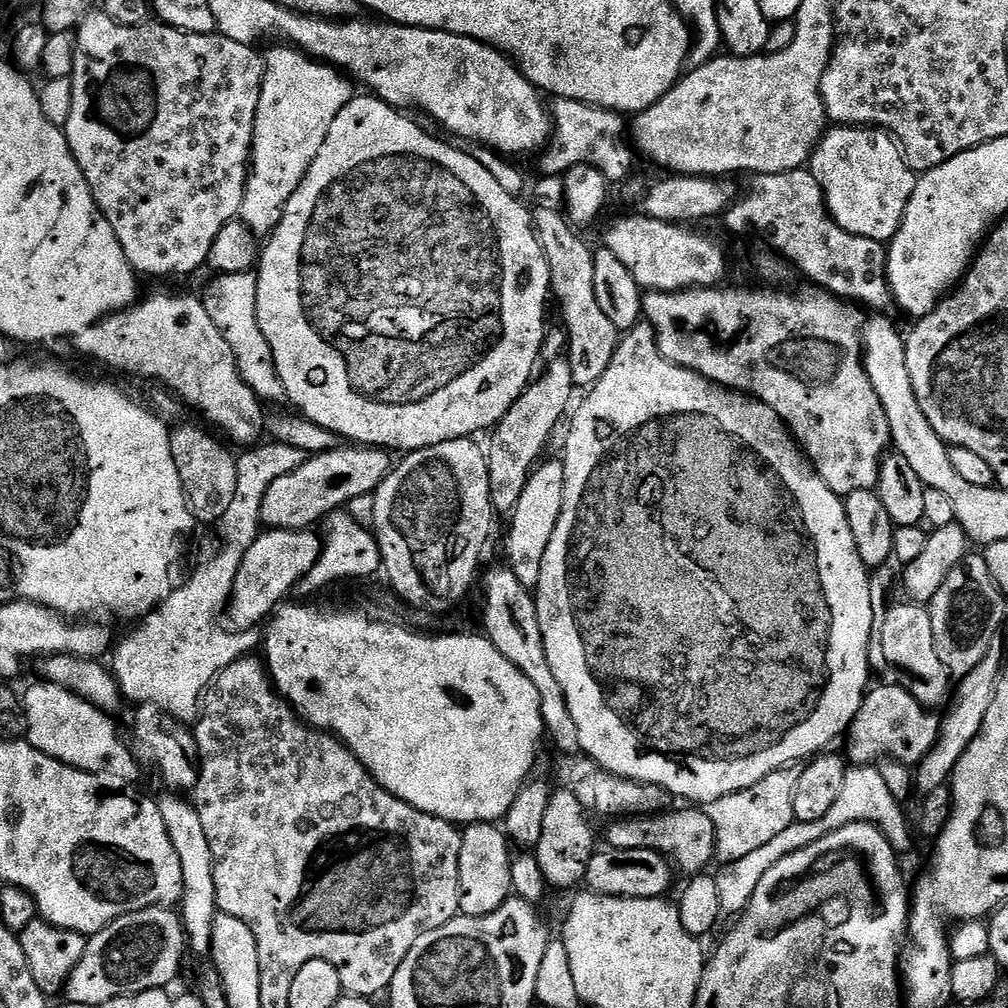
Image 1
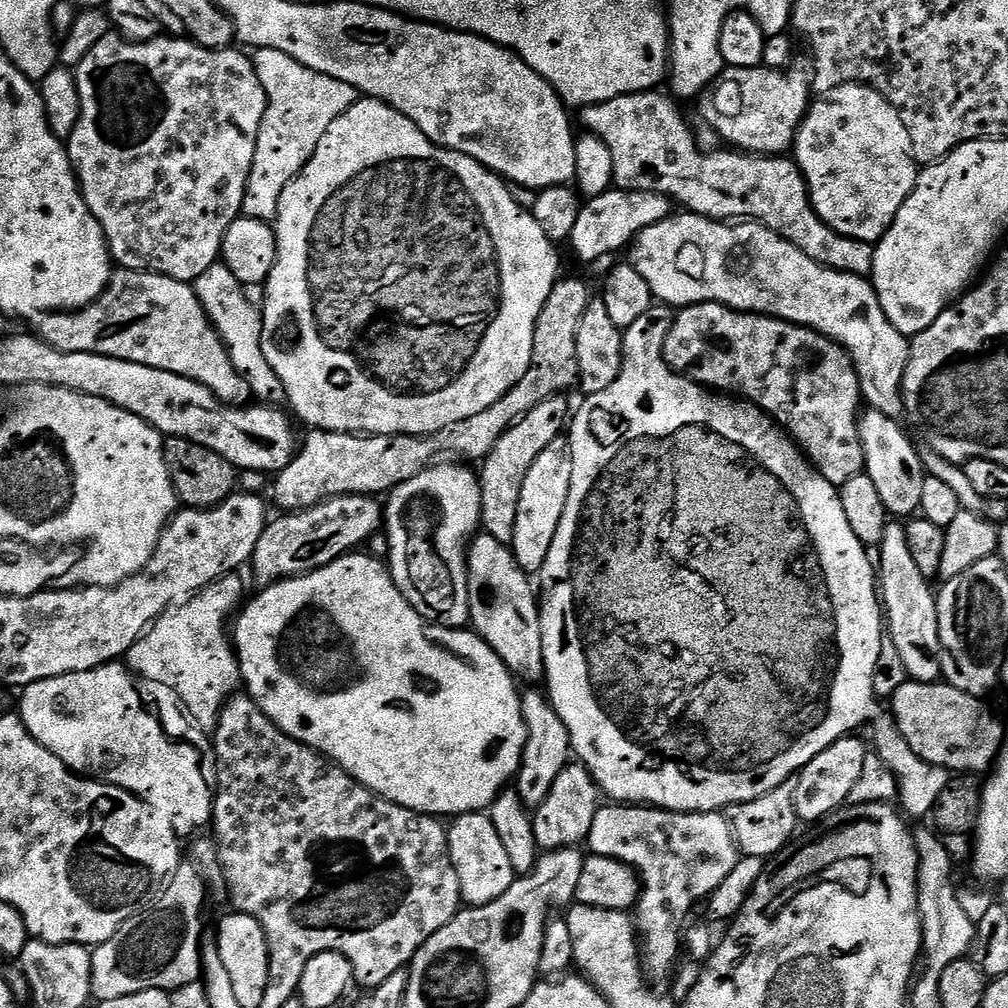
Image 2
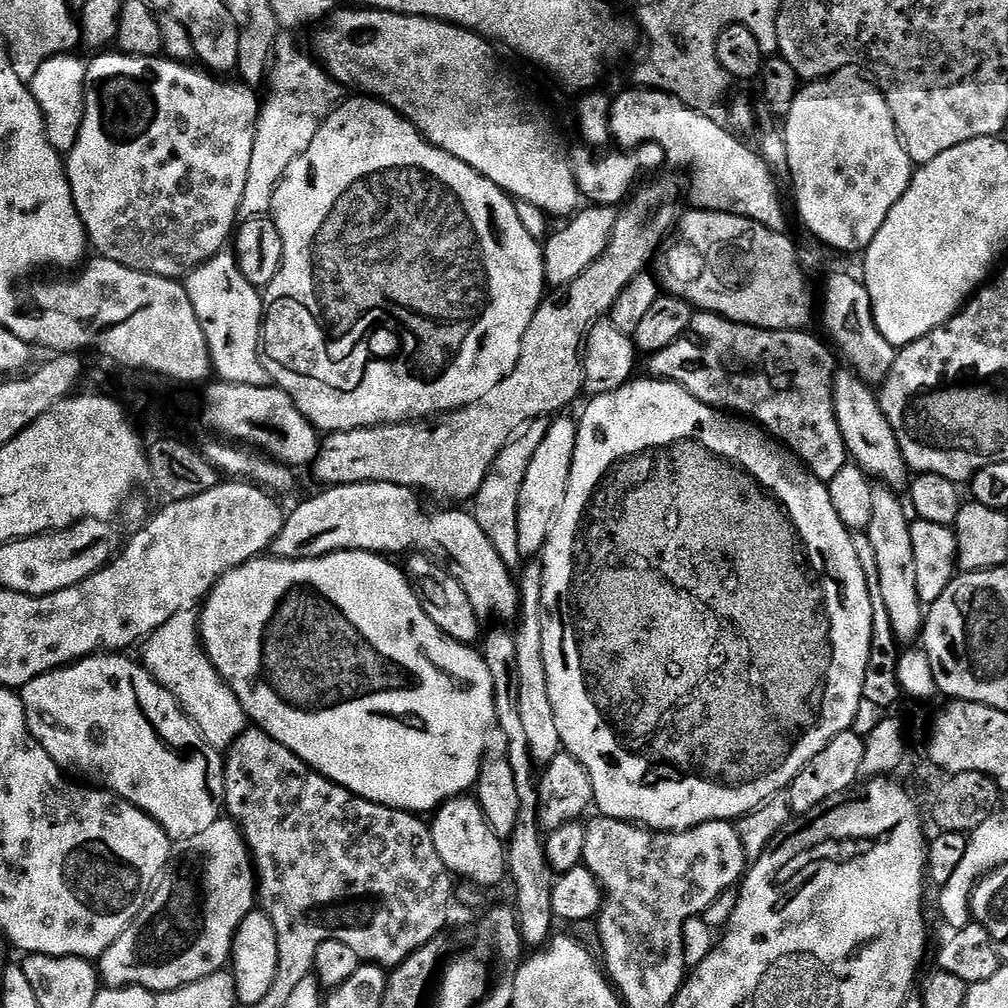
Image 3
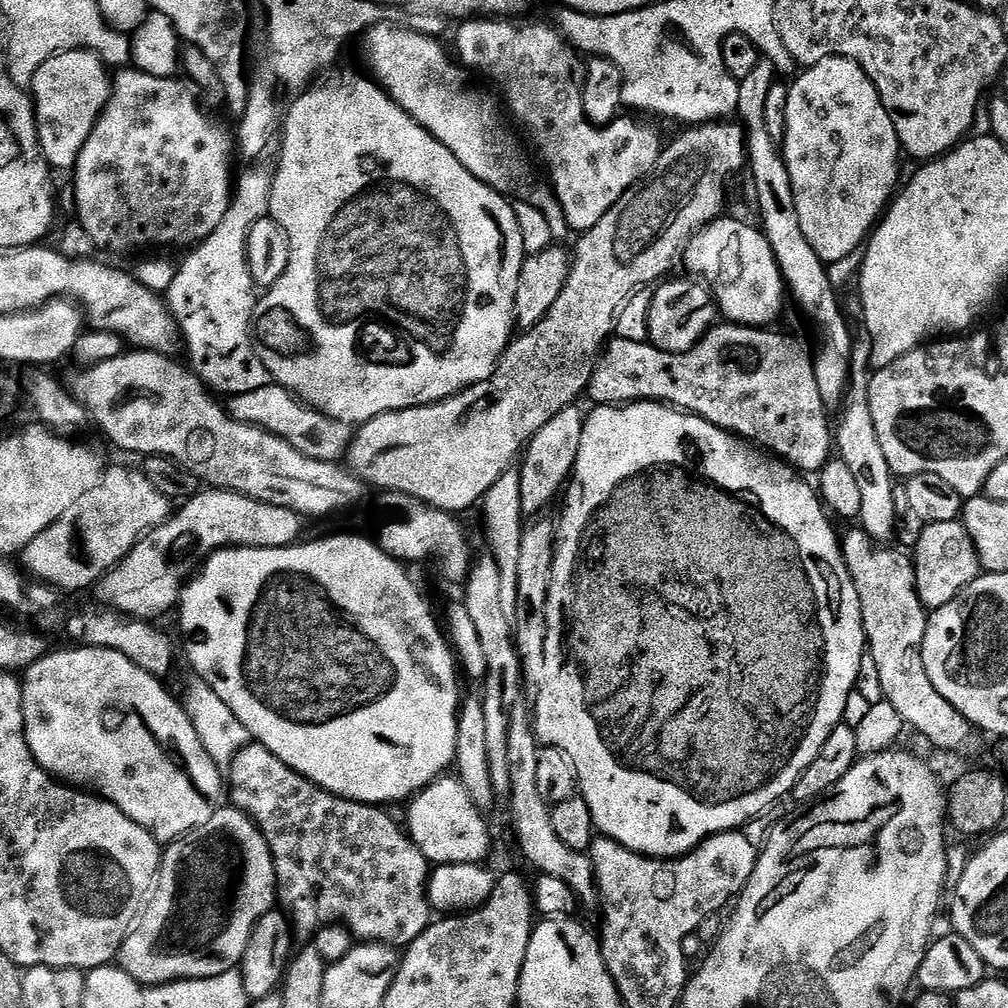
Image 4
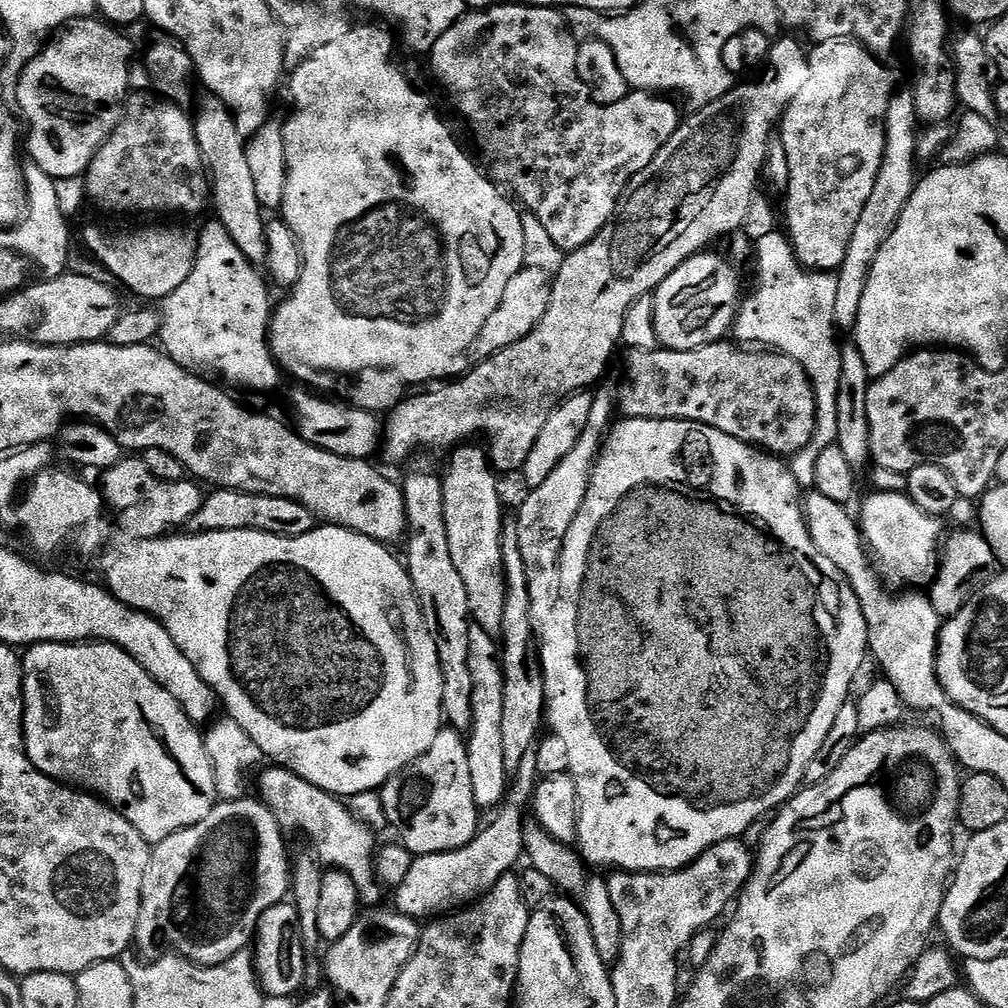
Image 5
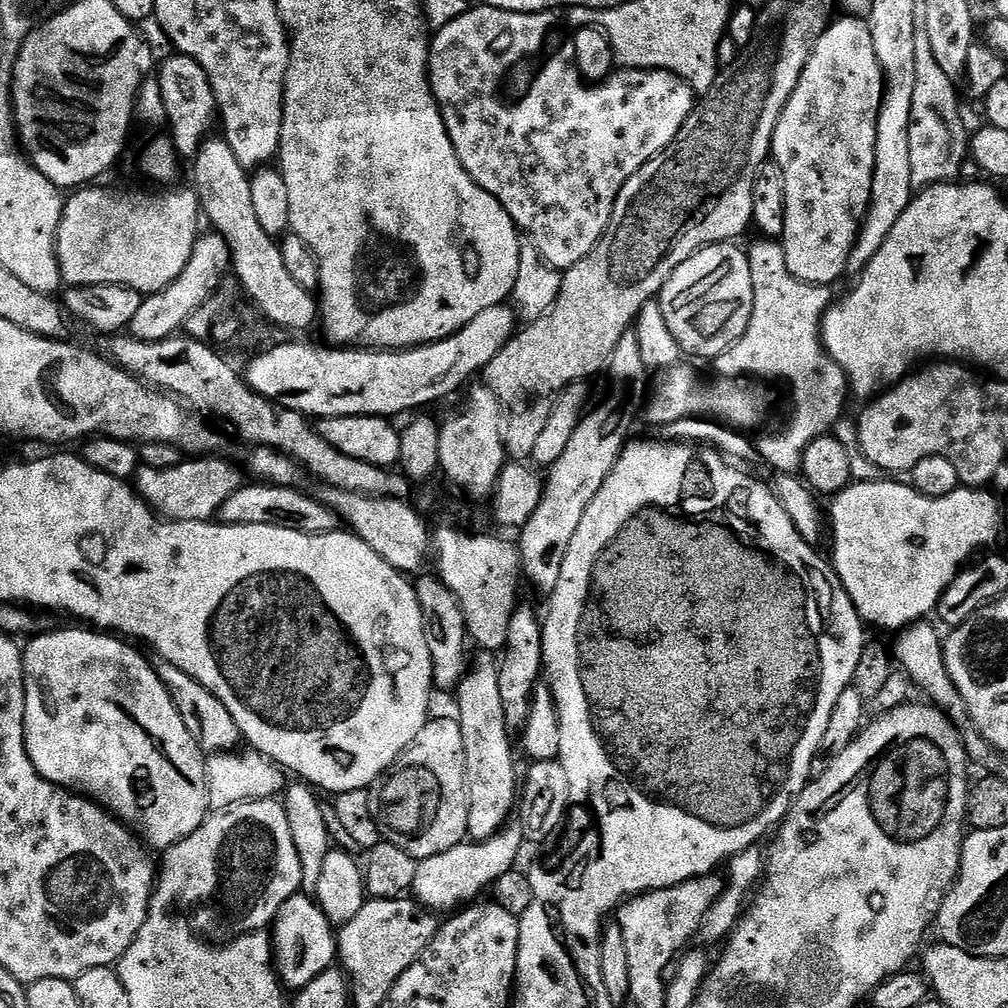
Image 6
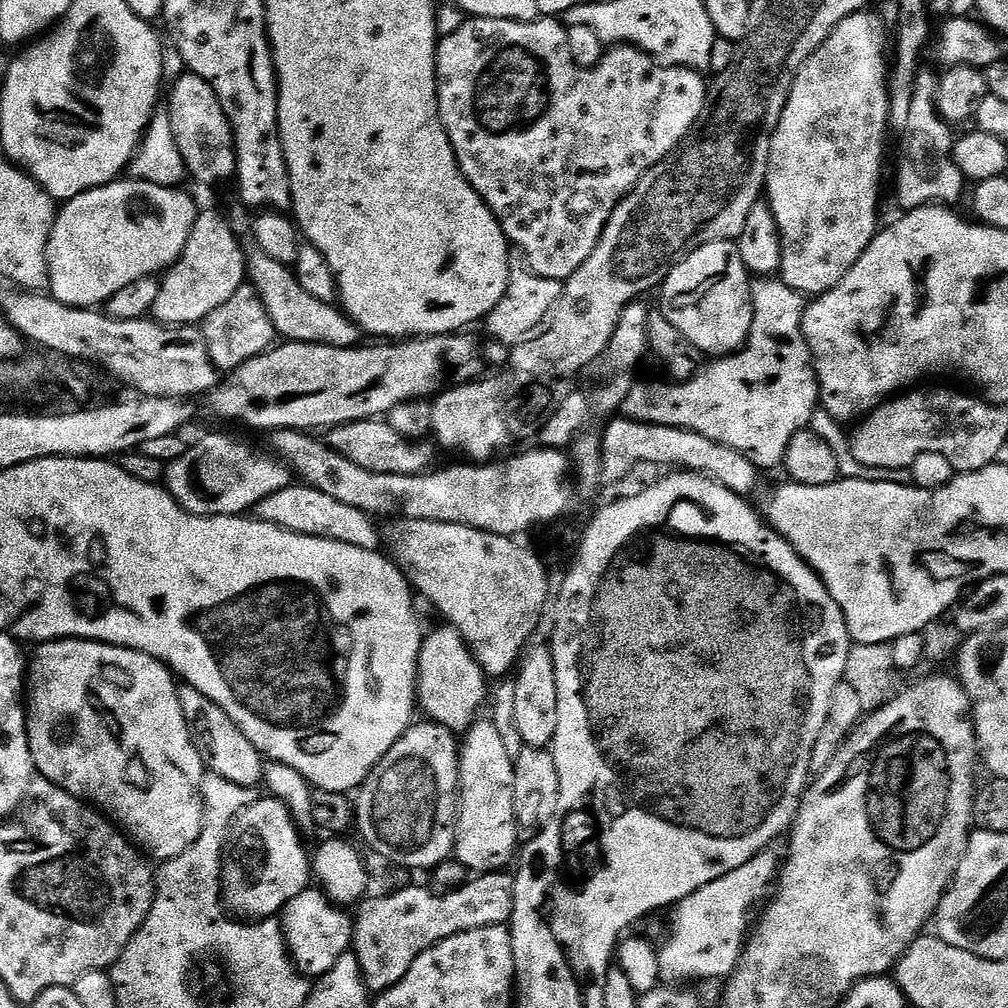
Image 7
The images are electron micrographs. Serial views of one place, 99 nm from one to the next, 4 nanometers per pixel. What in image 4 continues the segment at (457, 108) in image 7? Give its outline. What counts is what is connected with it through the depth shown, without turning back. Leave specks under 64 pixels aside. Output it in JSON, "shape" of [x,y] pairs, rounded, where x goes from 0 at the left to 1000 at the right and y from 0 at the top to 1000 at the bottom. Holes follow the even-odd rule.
{"shape":[[[464,18],[464,19],[461,19],[459,23],[457,23],[460,25],[458,25],[457,28],[454,29],[452,32],[452,52],[450,48],[450,56],[451,56],[451,59],[455,61],[455,63],[459,64],[461,68],[467,69],[467,67],[469,67],[470,70],[477,71],[477,73],[480,75],[488,74],[489,81],[492,83],[496,83],[497,89],[500,90],[501,100],[499,99],[499,102],[502,104],[502,107],[503,107],[502,102],[504,102],[505,108],[503,107],[503,110],[506,112],[506,115],[507,115],[506,110],[508,110],[509,117],[512,118],[513,121],[516,122],[518,126],[520,126],[520,131],[522,134],[525,135],[526,138],[528,138],[528,143],[530,146],[532,146],[532,151],[534,154],[536,154],[537,161],[540,162],[542,166],[544,166],[545,177],[543,176],[543,178],[546,180],[546,186],[548,189],[551,190],[552,195],[554,196],[554,200],[556,201],[556,203],[558,204],[558,208],[562,212],[562,220],[563,221],[564,227],[566,227],[568,231],[578,232],[585,229],[585,227],[587,227],[589,224],[593,224],[593,220],[597,220],[597,216],[601,216],[601,212],[617,196],[617,192],[621,192],[623,189],[625,189],[625,188],[628,187],[628,185],[630,185],[631,183],[634,183],[635,180],[638,179],[639,176],[642,175],[643,172],[646,171],[648,167],[650,167],[651,162],[653,161],[653,157],[655,156],[655,153],[657,150],[657,142],[655,143],[655,135],[653,132],[650,131],[649,128],[646,127],[645,124],[638,123],[638,121],[635,119],[626,119],[626,117],[622,115],[623,113],[616,114],[614,117],[607,119],[606,121],[604,121],[604,123],[600,123],[598,125],[592,125],[590,123],[586,123],[585,120],[583,119],[583,114],[581,113],[581,109],[577,105],[577,83],[576,83],[576,80],[573,78],[573,63],[571,67],[571,59],[573,59],[573,56],[572,56],[572,53],[569,51],[567,45],[564,44],[563,41],[561,40],[560,37],[556,35],[555,31],[553,31],[553,29],[549,27],[547,23],[544,23],[545,25],[544,24],[512,24],[512,23],[516,23],[516,22],[513,22],[511,19],[508,19],[508,18]]]}

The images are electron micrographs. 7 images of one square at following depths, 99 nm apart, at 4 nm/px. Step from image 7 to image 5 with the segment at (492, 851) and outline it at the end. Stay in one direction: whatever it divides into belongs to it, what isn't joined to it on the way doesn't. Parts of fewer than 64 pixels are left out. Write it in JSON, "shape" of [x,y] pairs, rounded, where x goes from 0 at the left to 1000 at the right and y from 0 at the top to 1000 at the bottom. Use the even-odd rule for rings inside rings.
{"shape":[[[470,625],[466,629],[466,677],[468,688],[468,720],[462,727],[466,752],[466,780],[470,784],[470,796],[477,804],[495,803],[506,775],[502,751],[498,749],[498,681],[500,664],[496,661],[493,636],[486,629]]]}

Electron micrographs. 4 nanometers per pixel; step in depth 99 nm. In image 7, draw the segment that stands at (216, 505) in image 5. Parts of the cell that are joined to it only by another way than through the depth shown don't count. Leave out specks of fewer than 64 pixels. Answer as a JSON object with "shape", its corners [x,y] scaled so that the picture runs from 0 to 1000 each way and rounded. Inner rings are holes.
{"shape":[[[291,478],[276,486],[276,490],[260,494],[260,498],[253,502],[252,512],[255,516],[271,520],[273,524],[281,524],[283,528],[295,528],[297,532],[314,532],[368,548],[374,547],[379,540],[378,525],[373,525],[374,517],[365,509],[351,506],[351,502],[343,502],[340,498],[327,494],[327,490],[319,490],[319,486],[312,486],[301,478]]]}

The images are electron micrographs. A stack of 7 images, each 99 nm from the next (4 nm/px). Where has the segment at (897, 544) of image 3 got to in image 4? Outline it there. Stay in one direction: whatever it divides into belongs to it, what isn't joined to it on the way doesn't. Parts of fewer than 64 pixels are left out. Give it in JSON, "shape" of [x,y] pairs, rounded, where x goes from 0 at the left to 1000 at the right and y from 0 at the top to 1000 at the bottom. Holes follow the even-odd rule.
{"shape":[[[860,335],[850,336],[845,342],[845,372],[841,375],[841,388],[837,390],[837,400],[832,406],[833,422],[830,420],[827,425],[827,444],[831,449],[831,455],[843,462],[847,469],[847,475],[851,478],[852,487],[855,493],[855,506],[851,513],[852,523],[863,530],[870,538],[881,538],[889,528],[889,492],[891,496],[891,484],[885,481],[887,469],[879,458],[879,450],[875,450],[875,442],[871,442],[871,431],[867,427],[867,415],[863,415],[863,379],[866,368],[865,363],[865,339]]]}

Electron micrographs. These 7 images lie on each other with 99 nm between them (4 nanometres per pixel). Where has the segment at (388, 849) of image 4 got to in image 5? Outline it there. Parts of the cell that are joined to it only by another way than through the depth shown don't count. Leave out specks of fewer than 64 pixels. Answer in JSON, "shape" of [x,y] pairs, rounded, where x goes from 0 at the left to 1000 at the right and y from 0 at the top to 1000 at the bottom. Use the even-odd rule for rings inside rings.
{"shape":[[[266,760],[259,768],[256,793],[272,808],[276,819],[283,827],[303,825],[313,840],[313,848],[326,862],[342,865],[349,872],[357,885],[358,898],[376,895],[379,878],[373,872],[372,863],[375,834],[369,830],[368,823],[341,799],[344,797],[340,793],[319,785],[286,762],[277,760]]]}

